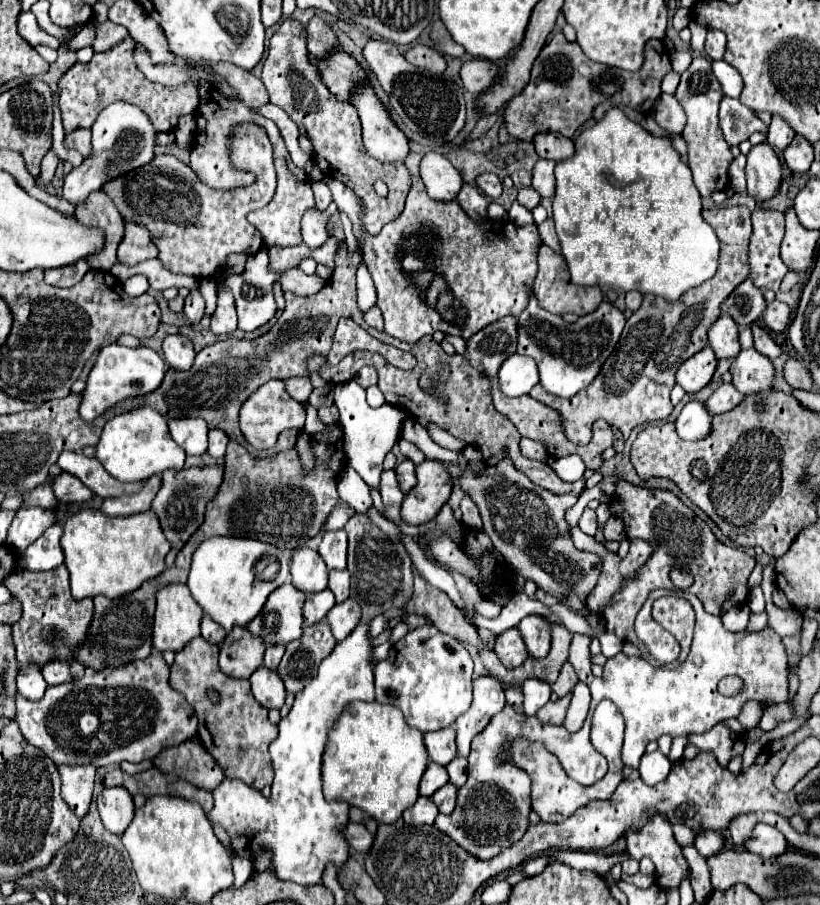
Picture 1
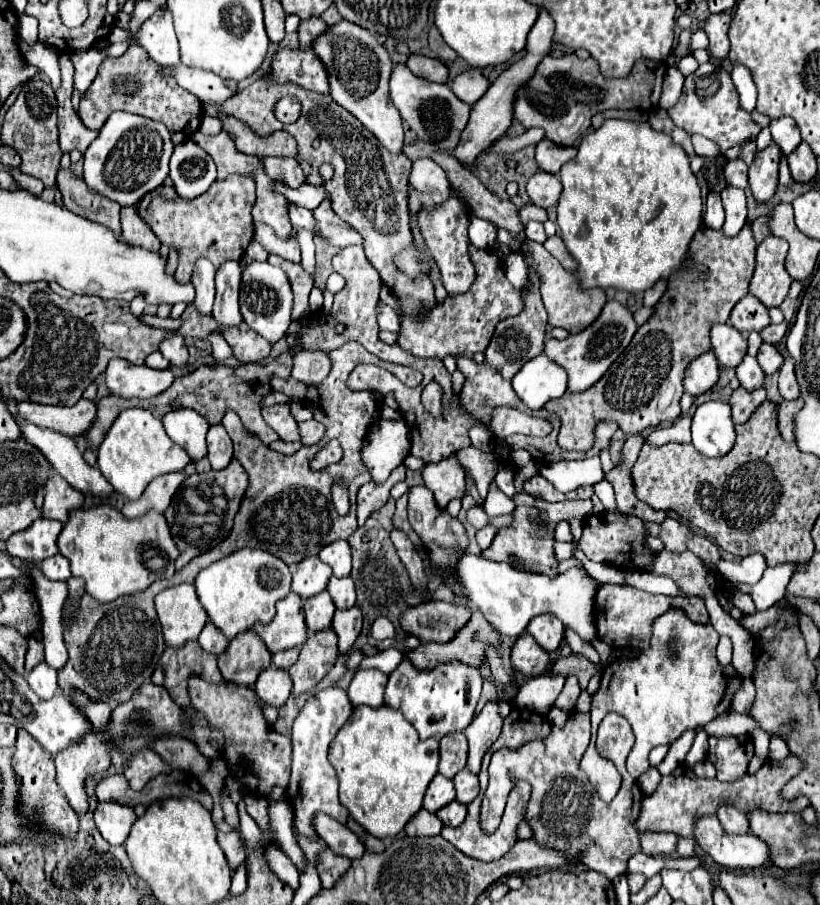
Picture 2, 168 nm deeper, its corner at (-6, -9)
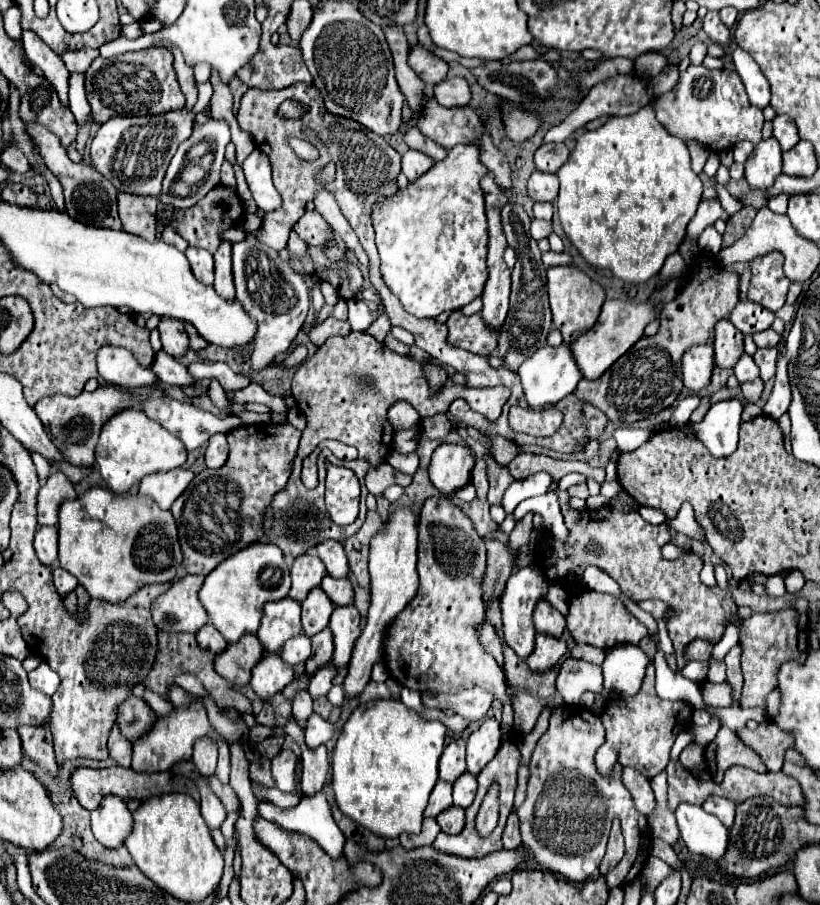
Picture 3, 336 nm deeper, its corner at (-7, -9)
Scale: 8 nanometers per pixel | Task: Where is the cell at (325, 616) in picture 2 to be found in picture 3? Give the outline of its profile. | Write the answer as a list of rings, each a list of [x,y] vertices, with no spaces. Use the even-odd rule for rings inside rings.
[[[322,588],[310,590],[308,596],[300,602],[300,606],[302,606],[302,626],[306,636],[314,636],[328,626],[334,604]]]

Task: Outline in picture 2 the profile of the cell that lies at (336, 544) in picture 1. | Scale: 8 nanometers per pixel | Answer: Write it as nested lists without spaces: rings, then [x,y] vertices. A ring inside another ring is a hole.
[[[335,540],[319,552],[319,558],[331,566],[333,576],[345,578],[351,572],[351,552],[347,540]]]

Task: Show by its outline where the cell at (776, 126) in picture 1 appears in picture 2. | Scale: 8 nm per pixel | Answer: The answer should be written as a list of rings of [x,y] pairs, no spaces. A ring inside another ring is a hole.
[[[777,118],[777,120],[771,120],[771,136],[773,136],[773,142],[783,150],[785,156],[789,156],[799,144],[801,144],[801,136],[799,136],[799,128],[795,124],[793,118]]]

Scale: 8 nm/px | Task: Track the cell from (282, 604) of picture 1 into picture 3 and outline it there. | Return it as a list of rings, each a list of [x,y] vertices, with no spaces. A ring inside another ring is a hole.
[[[282,598],[278,602],[264,604],[262,624],[256,632],[266,652],[280,652],[284,642],[302,632],[300,624],[300,604],[292,598]]]

